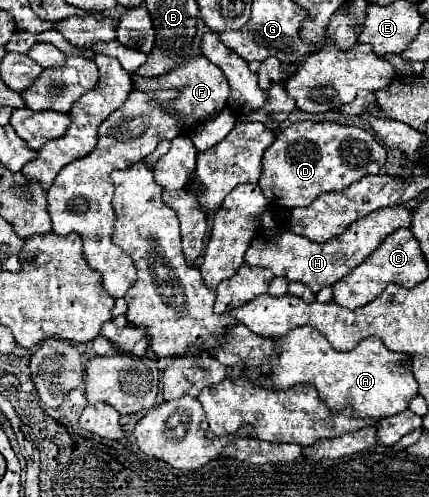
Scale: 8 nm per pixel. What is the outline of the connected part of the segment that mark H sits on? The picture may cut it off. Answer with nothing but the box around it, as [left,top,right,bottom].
[245,205,413,293]

